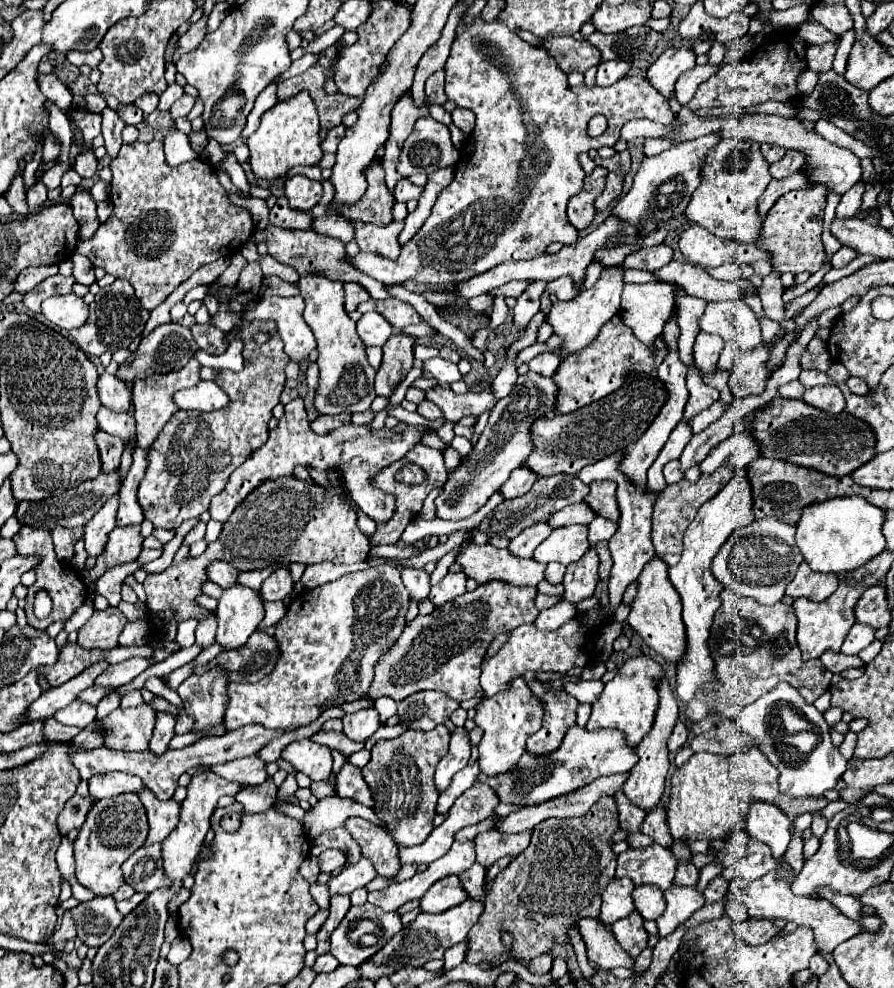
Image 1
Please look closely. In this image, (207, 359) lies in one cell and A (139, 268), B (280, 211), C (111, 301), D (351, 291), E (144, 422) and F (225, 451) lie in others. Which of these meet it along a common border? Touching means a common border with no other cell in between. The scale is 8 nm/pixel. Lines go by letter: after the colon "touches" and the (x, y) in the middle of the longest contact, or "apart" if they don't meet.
A: apart
B: apart
C: apart
D: apart
E: touches (197, 361)
F: touches (241, 355)

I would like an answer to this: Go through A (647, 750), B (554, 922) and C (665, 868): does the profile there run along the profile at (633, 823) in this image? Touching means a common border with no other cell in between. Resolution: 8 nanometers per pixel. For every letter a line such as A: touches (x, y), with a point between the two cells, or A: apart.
A: touches (631, 802)
B: touches (616, 811)
C: apart

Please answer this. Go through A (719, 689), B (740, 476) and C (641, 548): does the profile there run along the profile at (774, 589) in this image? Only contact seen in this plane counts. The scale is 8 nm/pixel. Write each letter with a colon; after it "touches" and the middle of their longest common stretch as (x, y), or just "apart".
A: touches (751, 598)
B: touches (721, 548)
C: apart

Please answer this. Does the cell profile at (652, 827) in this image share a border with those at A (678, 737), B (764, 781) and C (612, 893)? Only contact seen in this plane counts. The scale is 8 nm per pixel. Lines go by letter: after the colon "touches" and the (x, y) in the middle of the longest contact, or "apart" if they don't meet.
A: apart
B: touches (667, 824)
C: apart

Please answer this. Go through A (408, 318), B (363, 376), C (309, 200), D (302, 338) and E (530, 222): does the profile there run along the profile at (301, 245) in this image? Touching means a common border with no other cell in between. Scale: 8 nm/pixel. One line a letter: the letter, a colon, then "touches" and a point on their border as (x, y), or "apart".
A: touches (380, 299)
B: touches (323, 276)
C: apart
D: apart
E: touches (364, 272)

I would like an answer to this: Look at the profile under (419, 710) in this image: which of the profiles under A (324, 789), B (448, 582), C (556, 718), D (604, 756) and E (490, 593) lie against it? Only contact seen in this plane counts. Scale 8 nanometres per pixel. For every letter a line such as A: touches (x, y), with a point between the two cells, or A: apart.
A: apart
B: apart
C: apart
D: apart
E: touches (430, 689)

